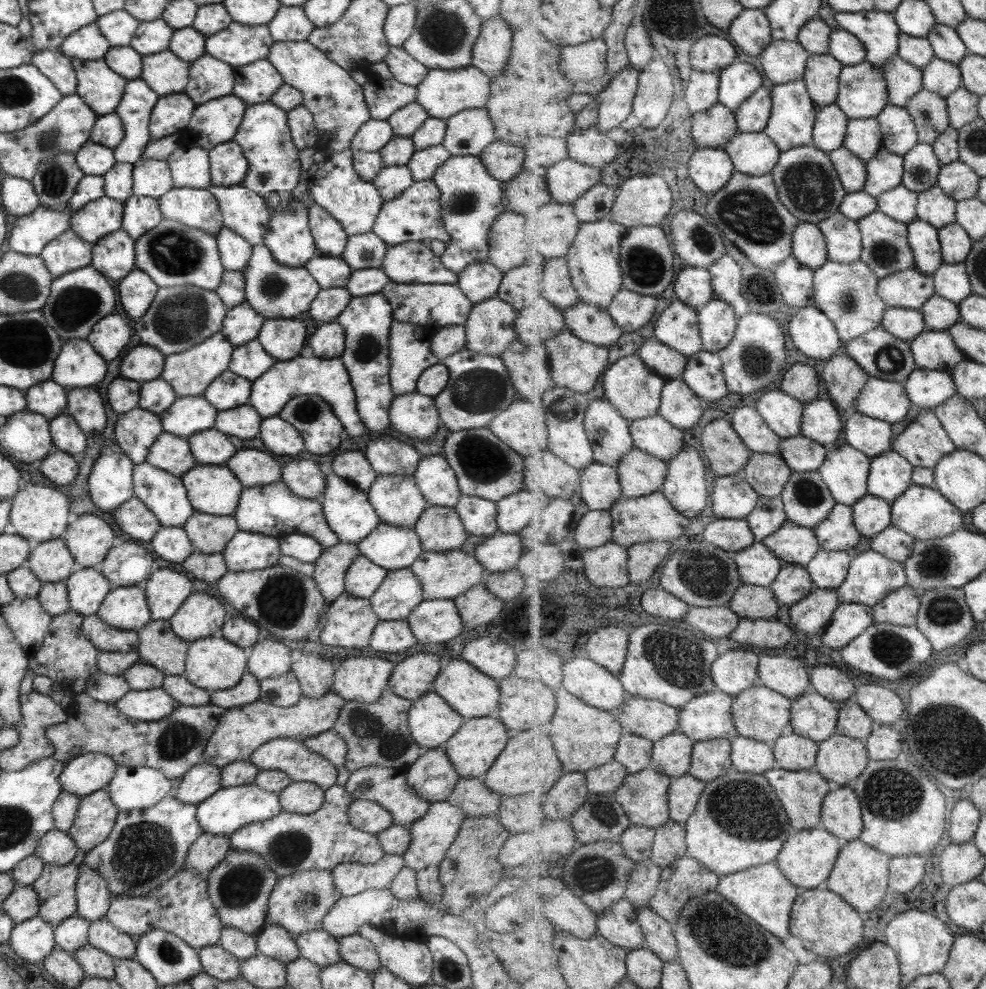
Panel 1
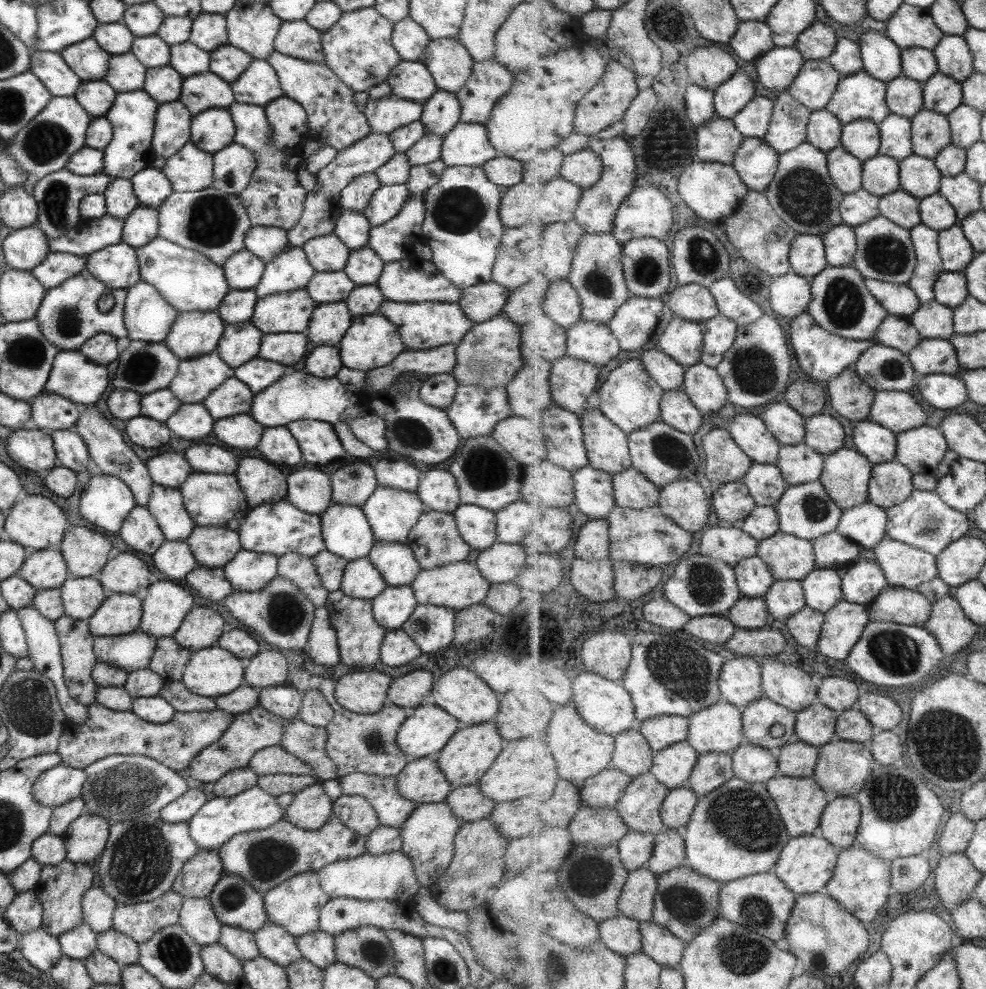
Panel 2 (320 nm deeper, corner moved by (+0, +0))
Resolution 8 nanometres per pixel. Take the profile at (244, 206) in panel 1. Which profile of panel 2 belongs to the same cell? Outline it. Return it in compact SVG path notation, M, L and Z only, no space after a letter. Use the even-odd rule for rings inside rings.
M251 226L244 238L244 248L264 263L271 262L288 245L286 230L273 226Z

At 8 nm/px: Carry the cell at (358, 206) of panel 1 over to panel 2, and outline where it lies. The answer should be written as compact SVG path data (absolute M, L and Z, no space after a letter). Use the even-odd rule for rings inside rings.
M342 210L338 214L332 233L351 251L367 247L370 227L362 214Z

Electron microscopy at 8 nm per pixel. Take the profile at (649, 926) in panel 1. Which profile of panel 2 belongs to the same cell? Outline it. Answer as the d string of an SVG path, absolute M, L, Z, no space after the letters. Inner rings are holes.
M655 921L640 922L644 948L642 951L656 959L664 968L680 967L686 949L686 942L677 938L668 927Z

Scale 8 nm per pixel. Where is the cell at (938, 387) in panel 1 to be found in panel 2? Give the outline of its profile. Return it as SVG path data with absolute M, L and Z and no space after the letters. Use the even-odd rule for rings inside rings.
M926 374L918 382L917 388L924 400L941 410L957 408L970 400L961 374Z

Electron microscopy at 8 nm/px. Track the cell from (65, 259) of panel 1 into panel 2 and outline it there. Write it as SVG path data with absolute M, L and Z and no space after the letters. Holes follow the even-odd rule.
M49 251L43 262L34 266L30 273L45 290L49 290L59 286L83 268L87 268L86 256Z

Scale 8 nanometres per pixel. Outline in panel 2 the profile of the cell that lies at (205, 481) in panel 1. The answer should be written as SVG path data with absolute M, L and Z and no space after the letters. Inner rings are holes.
M191 472L178 489L184 509L196 526L218 527L238 532L240 524L249 511L234 474Z

